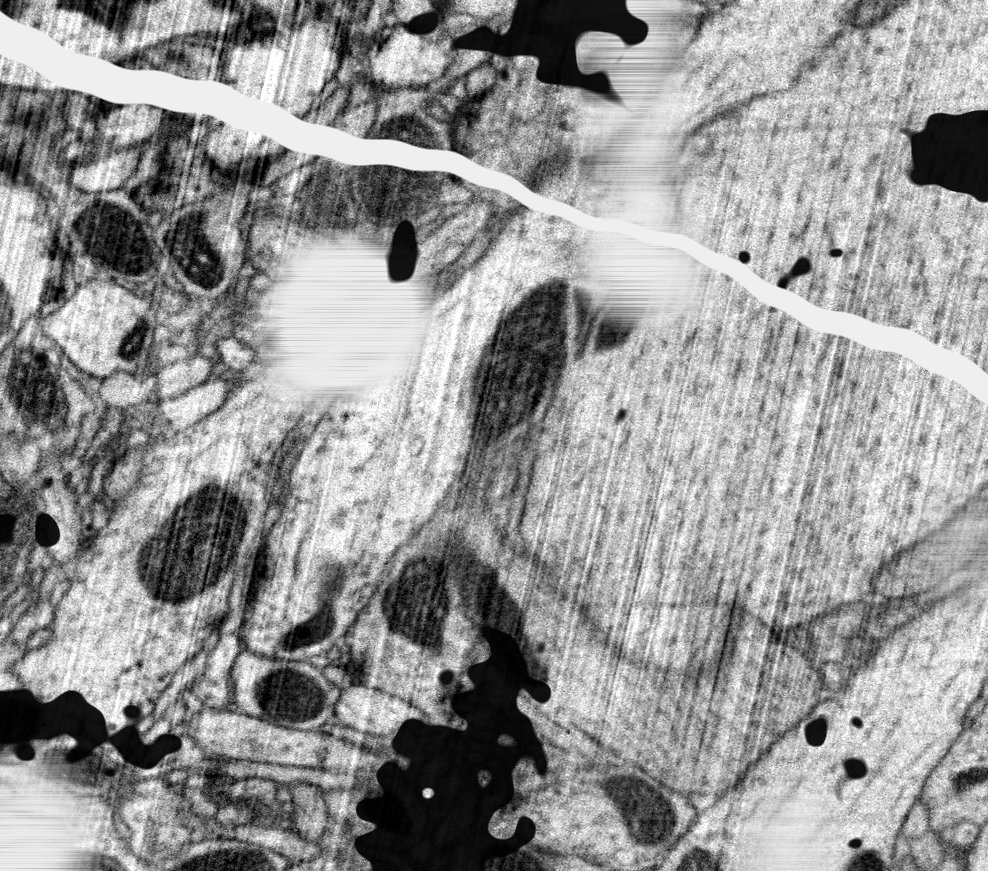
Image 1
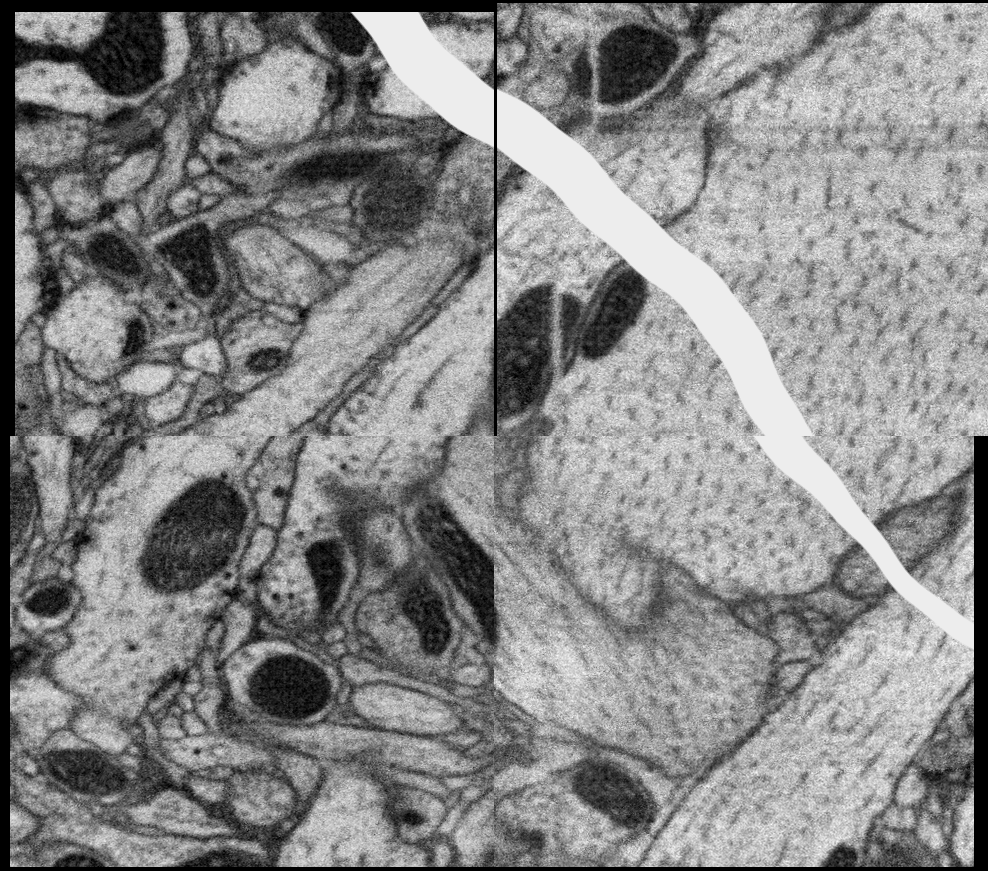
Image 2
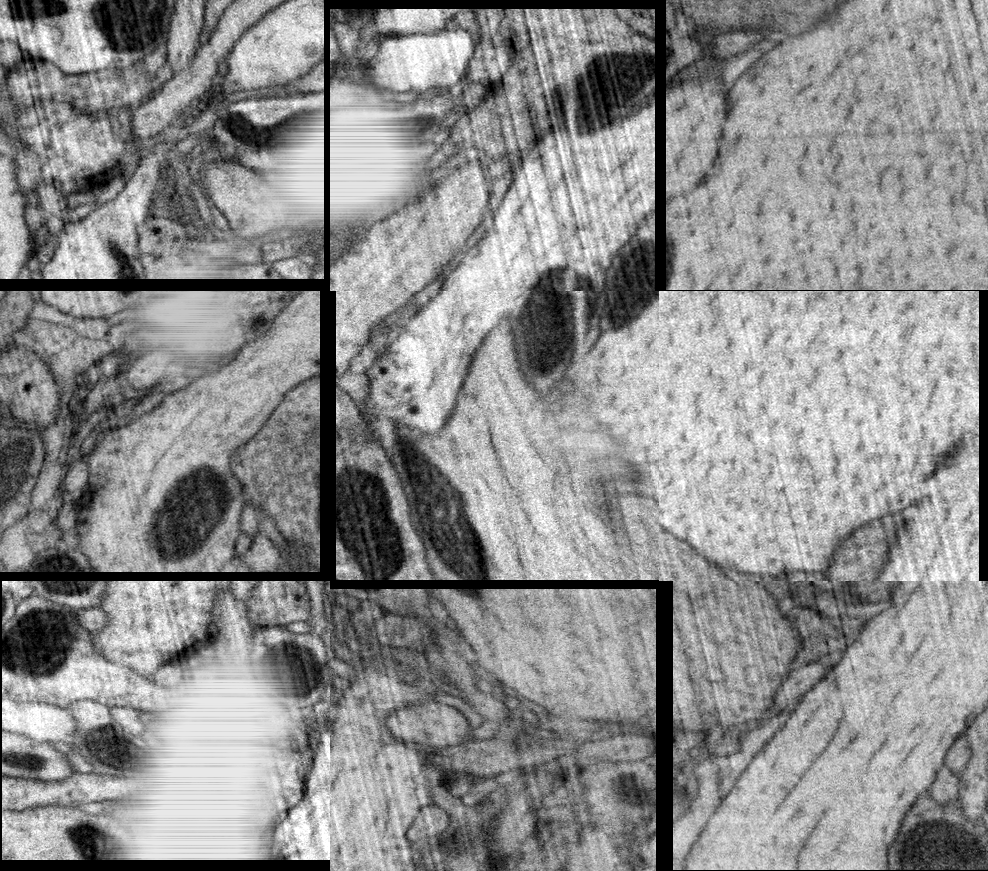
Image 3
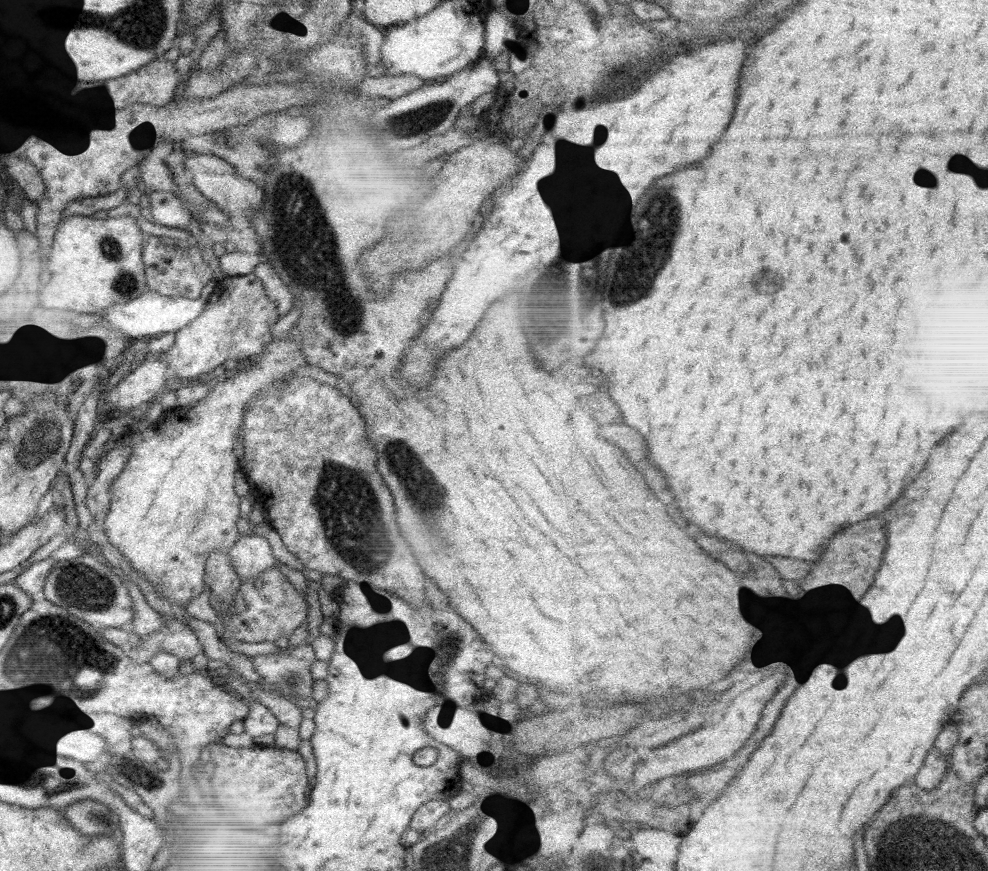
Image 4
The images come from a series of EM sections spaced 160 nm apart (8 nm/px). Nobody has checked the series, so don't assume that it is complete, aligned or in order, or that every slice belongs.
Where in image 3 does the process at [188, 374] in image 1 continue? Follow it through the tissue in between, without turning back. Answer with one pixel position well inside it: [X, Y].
[150, 370]

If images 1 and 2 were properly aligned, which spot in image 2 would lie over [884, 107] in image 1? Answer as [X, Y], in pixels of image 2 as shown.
[889, 111]

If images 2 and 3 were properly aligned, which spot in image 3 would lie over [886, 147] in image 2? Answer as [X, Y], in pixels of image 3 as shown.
[883, 153]

